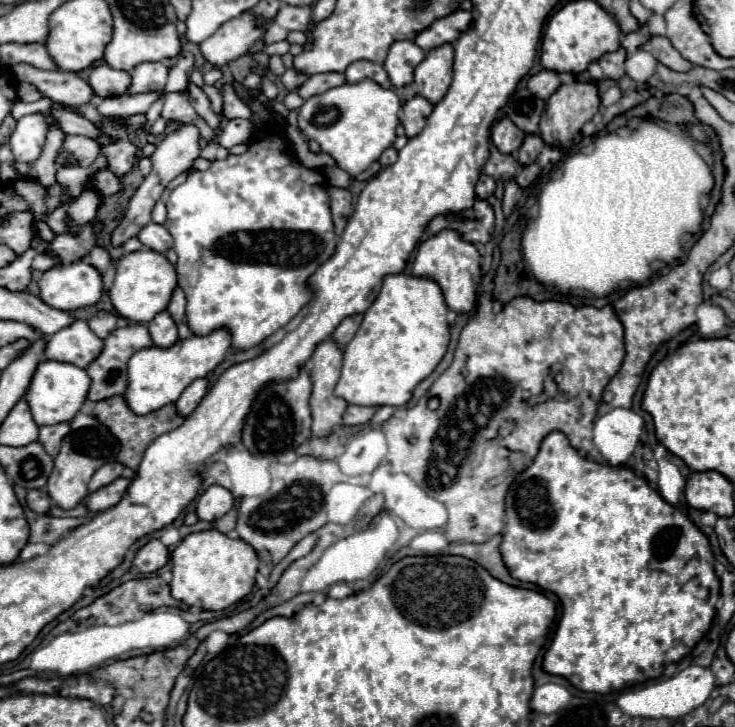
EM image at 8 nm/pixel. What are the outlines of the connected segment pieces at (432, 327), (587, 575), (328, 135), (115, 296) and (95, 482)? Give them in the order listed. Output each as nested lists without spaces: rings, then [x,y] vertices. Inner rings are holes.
[[[407,274],[385,276],[383,288],[371,308],[365,312],[365,318],[355,334],[355,338],[347,344],[343,356],[343,372],[335,388],[335,396],[347,400],[357,406],[403,406],[413,394],[413,388],[425,380],[439,360],[443,358],[449,344],[449,326],[447,316],[449,308],[445,304],[443,292],[439,284],[431,278],[417,278]]]
[[[551,432],[541,442],[541,448],[533,458],[531,466],[525,468],[509,486],[505,498],[505,512],[507,512],[507,524],[501,542],[501,554],[511,576],[521,582],[531,582],[545,590],[551,590],[553,594],[559,596],[563,606],[557,632],[543,658],[543,670],[547,670],[549,674],[567,678],[575,688],[583,692],[607,694],[613,690],[623,690],[627,686],[643,684],[660,677],[665,664],[679,662],[683,656],[687,656],[693,650],[693,646],[703,638],[703,634],[711,628],[711,620],[715,616],[715,606],[719,600],[719,578],[713,568],[715,558],[713,558],[709,538],[695,526],[695,522],[681,508],[667,504],[663,496],[657,490],[653,490],[649,482],[637,476],[631,468],[599,464],[595,460],[589,460],[569,444],[569,438],[563,432]]]
[[[365,78],[355,84],[343,84],[323,94],[311,96],[299,108],[299,130],[319,142],[321,150],[337,160],[337,166],[357,176],[371,162],[379,160],[383,150],[395,142],[395,130],[399,126],[401,102],[397,94],[377,82]]]
[[[143,248],[143,250],[131,252],[119,260],[117,274],[115,274],[113,286],[109,290],[109,298],[115,306],[115,310],[123,318],[127,318],[131,322],[151,322],[157,312],[167,308],[175,286],[177,286],[177,274],[175,274],[175,268],[171,266],[171,262],[163,254]]]
[[[109,462],[109,464],[103,464],[91,478],[89,482],[89,492],[95,492],[107,484],[111,484],[113,480],[117,480],[121,476],[121,470],[123,466],[119,462]]]

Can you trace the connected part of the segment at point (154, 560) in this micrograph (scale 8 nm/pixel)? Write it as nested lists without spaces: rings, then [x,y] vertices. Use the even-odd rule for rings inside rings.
[[[149,540],[145,546],[141,546],[133,558],[133,566],[141,574],[151,574],[163,568],[169,560],[169,550],[159,540]]]

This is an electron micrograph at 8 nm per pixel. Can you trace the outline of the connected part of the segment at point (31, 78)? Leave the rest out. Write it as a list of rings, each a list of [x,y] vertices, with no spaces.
[[[21,64],[19,74],[15,74],[17,80],[25,80],[37,90],[51,98],[53,102],[59,102],[63,106],[81,106],[87,104],[93,96],[93,90],[89,84],[79,78],[73,72],[61,72],[61,70],[39,70],[31,64]]]

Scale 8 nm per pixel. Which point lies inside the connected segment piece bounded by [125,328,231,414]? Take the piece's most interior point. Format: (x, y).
(157, 376)

